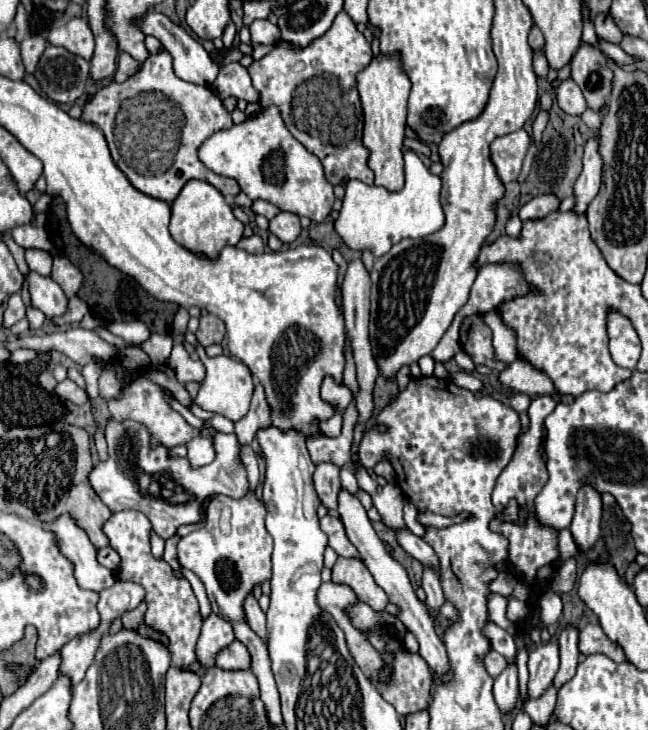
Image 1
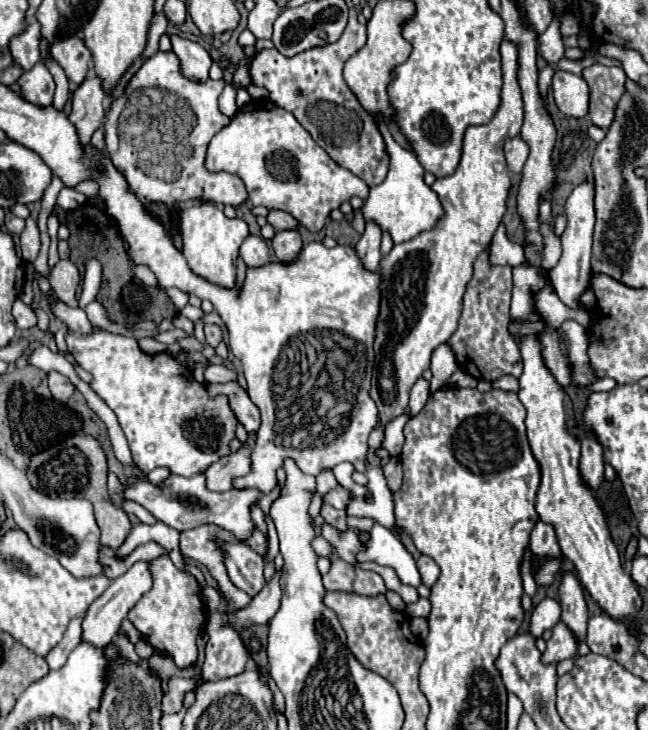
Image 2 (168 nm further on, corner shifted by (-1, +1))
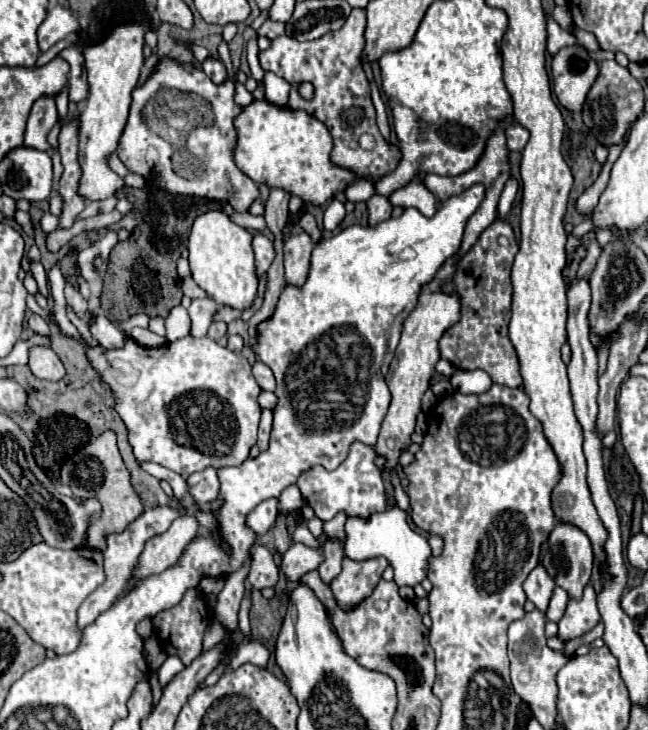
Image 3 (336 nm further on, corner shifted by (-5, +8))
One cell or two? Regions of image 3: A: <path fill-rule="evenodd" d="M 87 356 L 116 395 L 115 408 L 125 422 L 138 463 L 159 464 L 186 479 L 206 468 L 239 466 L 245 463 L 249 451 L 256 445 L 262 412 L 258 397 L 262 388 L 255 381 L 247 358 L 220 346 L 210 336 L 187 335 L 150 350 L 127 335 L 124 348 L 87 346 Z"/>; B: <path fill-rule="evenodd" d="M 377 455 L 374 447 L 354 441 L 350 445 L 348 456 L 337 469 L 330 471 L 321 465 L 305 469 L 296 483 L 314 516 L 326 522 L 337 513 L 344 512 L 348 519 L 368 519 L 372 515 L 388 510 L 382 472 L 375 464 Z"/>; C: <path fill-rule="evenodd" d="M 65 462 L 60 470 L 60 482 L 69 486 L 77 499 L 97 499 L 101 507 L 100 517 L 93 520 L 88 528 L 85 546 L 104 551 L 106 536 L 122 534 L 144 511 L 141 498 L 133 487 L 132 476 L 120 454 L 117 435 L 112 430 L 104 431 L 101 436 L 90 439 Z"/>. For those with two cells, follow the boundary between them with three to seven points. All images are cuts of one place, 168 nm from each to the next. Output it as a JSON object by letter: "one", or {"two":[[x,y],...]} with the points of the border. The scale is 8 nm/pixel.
{"A":"one","B":"one","C":"one"}

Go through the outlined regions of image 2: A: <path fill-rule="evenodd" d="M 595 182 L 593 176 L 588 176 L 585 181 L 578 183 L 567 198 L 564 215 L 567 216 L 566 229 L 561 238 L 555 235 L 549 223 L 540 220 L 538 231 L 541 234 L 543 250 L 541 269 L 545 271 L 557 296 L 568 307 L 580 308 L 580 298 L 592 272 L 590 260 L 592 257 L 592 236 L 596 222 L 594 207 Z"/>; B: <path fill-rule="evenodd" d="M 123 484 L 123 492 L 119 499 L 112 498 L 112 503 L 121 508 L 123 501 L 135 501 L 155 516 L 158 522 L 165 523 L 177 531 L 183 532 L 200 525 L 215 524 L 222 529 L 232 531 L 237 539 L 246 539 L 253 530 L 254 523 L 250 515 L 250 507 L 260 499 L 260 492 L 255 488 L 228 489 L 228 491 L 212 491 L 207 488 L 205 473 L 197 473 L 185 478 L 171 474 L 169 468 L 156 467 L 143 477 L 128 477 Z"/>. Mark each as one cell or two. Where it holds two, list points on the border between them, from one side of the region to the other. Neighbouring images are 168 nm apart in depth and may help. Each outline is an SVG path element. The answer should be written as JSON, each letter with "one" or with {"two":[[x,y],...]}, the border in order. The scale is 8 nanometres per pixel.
{"A":{"two":[[560,238],[561,254],[557,262],[547,273]]},"B":{"two":[[146,474],[154,484],[159,484],[171,474]]}}

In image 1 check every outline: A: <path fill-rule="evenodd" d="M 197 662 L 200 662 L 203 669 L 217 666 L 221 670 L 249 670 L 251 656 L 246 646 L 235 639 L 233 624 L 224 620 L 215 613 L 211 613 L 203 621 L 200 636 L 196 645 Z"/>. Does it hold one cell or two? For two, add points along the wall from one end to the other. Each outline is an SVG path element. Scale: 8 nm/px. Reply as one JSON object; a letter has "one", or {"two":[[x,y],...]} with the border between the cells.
{"A":{"two":[[235,639],[215,656],[215,664]]}}

